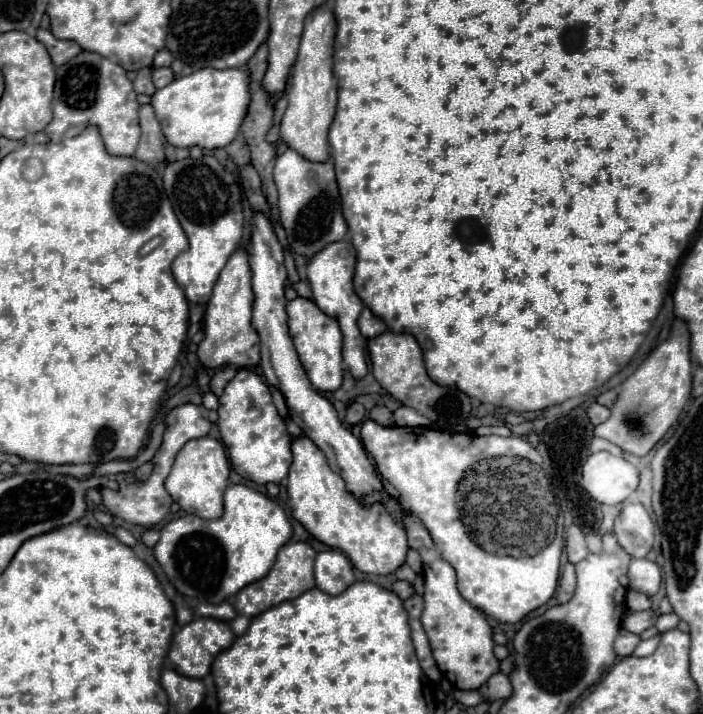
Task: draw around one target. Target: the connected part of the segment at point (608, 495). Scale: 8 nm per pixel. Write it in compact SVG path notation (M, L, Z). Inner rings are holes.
M595 452L583 464L583 488L601 504L621 504L637 484L637 468L611 452Z

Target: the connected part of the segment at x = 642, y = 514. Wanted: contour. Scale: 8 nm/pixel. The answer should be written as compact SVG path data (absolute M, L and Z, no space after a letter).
M625 504L615 518L613 532L633 558L645 558L653 546L655 524L643 504Z

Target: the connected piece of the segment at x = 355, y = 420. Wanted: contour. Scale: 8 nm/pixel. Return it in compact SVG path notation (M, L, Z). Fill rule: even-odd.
M353 402L353 404L347 408L347 414L345 414L345 422L353 426L353 424L359 424L363 418L365 418L365 408L363 408L361 404Z

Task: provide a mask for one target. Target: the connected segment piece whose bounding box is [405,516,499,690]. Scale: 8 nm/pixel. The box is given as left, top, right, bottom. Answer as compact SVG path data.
M407 516L405 524L407 524L409 546L417 550L423 558L425 608L423 608L421 622L429 636L433 658L439 670L447 676L447 680L457 690L479 690L495 672L499 672L499 660L493 654L495 642L491 638L491 626L487 624L487 620L481 616L477 608L473 608L467 600L461 598L457 590L453 566L441 558L427 528L415 516Z

